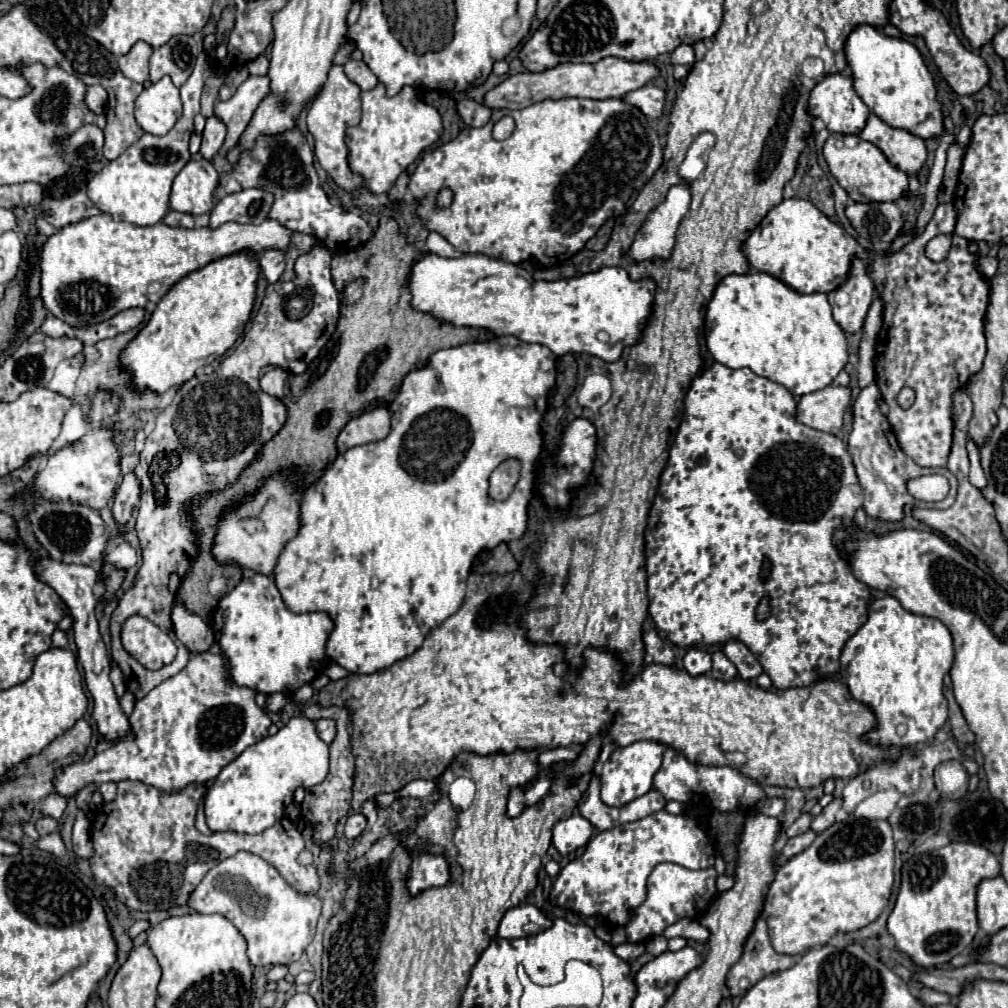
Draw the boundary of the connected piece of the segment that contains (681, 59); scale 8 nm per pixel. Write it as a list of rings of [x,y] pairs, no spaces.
[[[684,44],[684,46],[678,46],[674,52],[672,52],[672,64],[686,64],[686,66],[692,66],[694,62],[694,50],[690,44]]]

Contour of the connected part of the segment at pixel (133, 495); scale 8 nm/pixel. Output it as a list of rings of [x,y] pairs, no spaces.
[[[130,472],[124,476],[120,488],[114,494],[114,500],[112,500],[114,520],[120,524],[126,524],[130,514],[132,514],[132,508],[136,506],[138,500],[140,500],[140,482],[138,482],[136,474]]]

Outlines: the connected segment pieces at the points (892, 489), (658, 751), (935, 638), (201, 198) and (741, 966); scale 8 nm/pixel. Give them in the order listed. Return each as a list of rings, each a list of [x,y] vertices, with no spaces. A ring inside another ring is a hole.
[[[875,381],[860,392],[860,396],[856,398],[856,404],[854,404],[854,422],[852,422],[852,432],[850,432],[850,438],[848,438],[848,452],[854,460],[858,480],[864,488],[864,510],[866,510],[866,514],[870,514],[874,518],[882,518],[886,522],[902,520],[906,502],[914,502],[914,498],[906,490],[906,482],[910,478],[916,478],[916,476],[922,476],[922,474],[942,474],[942,476],[948,478],[950,492],[940,502],[940,508],[950,508],[956,500],[956,486],[958,486],[954,474],[948,468],[922,468],[922,466],[916,466],[916,462],[912,462],[912,458],[908,458],[902,452],[902,448],[898,446],[896,436],[894,436],[886,416],[878,410],[876,400],[879,400],[880,396]]]
[[[648,740],[634,742],[624,748],[616,748],[600,770],[602,802],[608,806],[624,806],[624,804],[632,802],[634,798],[646,794],[652,788],[652,778],[654,778],[656,770],[660,768],[662,752],[664,752],[664,748],[658,742],[648,742]]]
[[[894,596],[878,598],[868,608],[866,624],[846,642],[840,662],[842,678],[852,698],[866,704],[876,714],[876,728],[864,734],[866,742],[878,748],[912,748],[920,742],[934,738],[934,734],[944,726],[948,718],[948,704],[942,692],[942,680],[954,664],[954,648],[952,636],[940,620],[918,616],[904,610]]]
[[[190,160],[174,178],[170,208],[190,214],[212,210],[212,190],[216,188],[216,182],[218,172],[210,160]]]
[[[758,918],[752,934],[748,936],[748,940],[744,944],[742,958],[728,972],[726,984],[728,984],[730,996],[732,998],[740,996],[740,988],[738,988],[740,978],[748,978],[750,986],[754,986],[760,978],[764,978],[772,972],[788,970],[790,966],[794,966],[794,956],[776,954],[776,950],[770,944],[766,922],[762,918]]]

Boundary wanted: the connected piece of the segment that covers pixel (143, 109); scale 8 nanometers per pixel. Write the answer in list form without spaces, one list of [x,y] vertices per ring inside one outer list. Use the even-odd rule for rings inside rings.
[[[170,78],[150,84],[136,100],[136,122],[150,134],[166,134],[180,114],[180,92]]]

